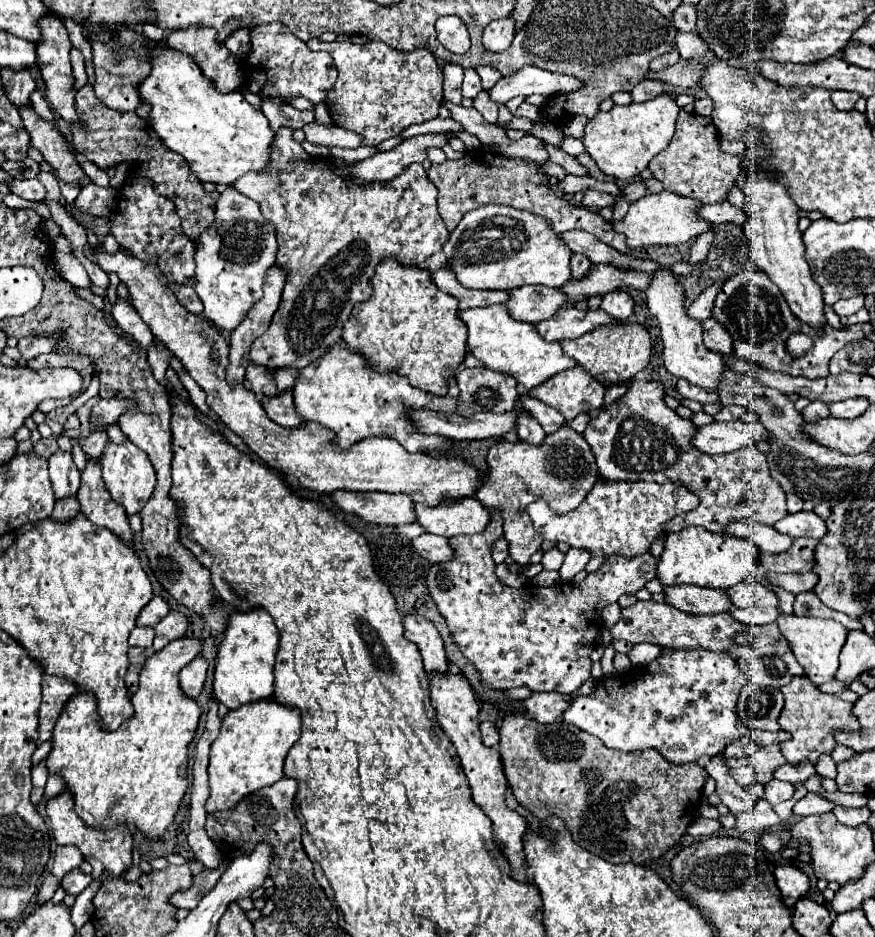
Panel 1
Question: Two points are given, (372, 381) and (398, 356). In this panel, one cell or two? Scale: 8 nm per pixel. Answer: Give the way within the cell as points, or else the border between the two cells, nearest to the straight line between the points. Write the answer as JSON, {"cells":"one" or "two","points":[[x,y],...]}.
{"cells":"two","points":[[343,343],[351,351],[360,353],[364,357],[368,368],[381,373],[394,371],[400,376],[408,377],[410,386],[436,396]]}

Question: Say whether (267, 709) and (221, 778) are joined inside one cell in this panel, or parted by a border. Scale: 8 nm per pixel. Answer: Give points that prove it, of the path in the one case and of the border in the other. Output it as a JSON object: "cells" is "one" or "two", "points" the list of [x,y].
{"cells":"one","points":[[254,748],[224,765]]}

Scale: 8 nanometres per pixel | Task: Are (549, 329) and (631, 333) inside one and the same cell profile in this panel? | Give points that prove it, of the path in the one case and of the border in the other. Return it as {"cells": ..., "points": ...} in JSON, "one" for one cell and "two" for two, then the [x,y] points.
{"cells":"two","points":[[560,342],[565,339],[579,338],[600,326],[621,323]]}

